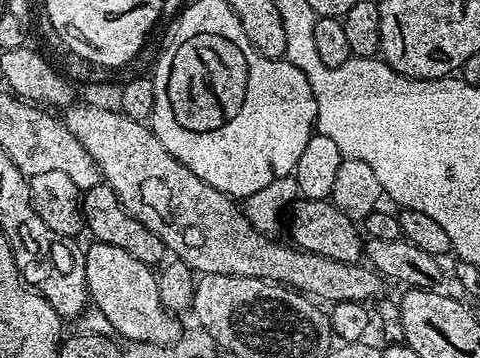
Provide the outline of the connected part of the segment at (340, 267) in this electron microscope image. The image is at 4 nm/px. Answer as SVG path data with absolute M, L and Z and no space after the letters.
M74 102L64 112L65 128L71 130L83 150L91 154L102 181L115 190L123 207L143 222L147 230L154 232L165 243L166 249L194 273L207 276L235 274L272 280L318 301L346 300L365 304L382 295L381 273L364 263L335 262L335 258L302 252L289 242L280 244L273 240L277 238L260 232L246 218L234 197L215 190L215 186L207 186L203 178L191 174L191 170L159 142L148 123L132 120L119 110L112 112L97 104Z

